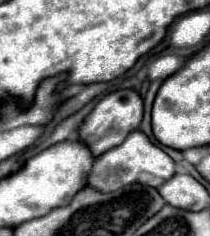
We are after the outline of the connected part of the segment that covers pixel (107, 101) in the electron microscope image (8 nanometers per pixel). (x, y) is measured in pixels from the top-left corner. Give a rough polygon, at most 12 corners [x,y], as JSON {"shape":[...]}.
{"shape":[[136,91],[108,93],[78,127],[98,157],[138,129]]}

